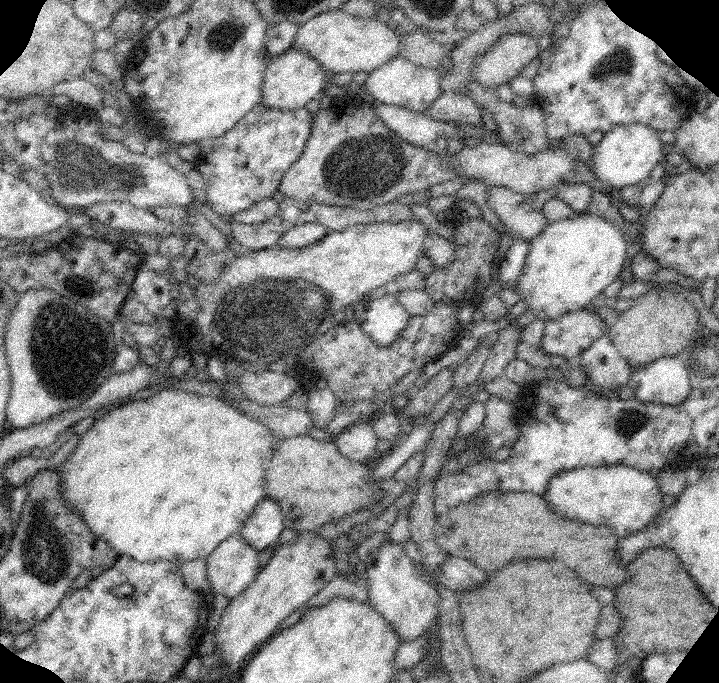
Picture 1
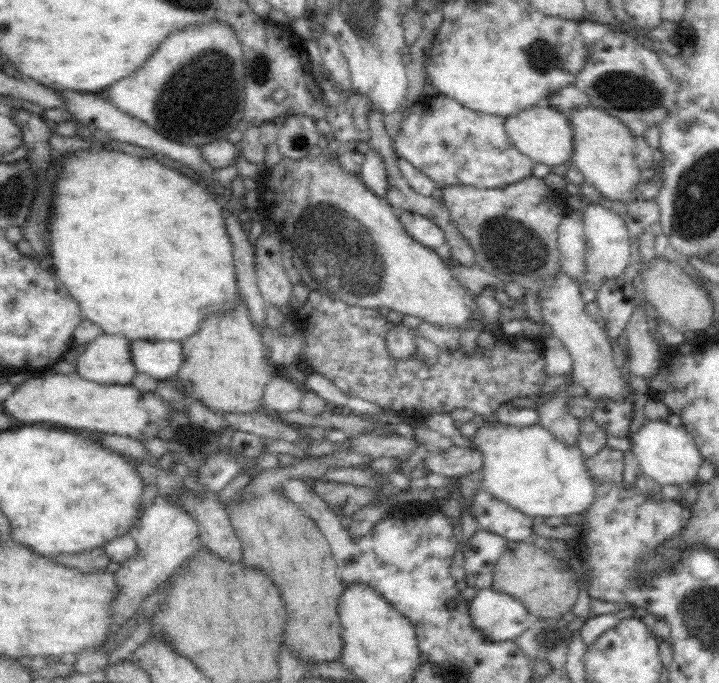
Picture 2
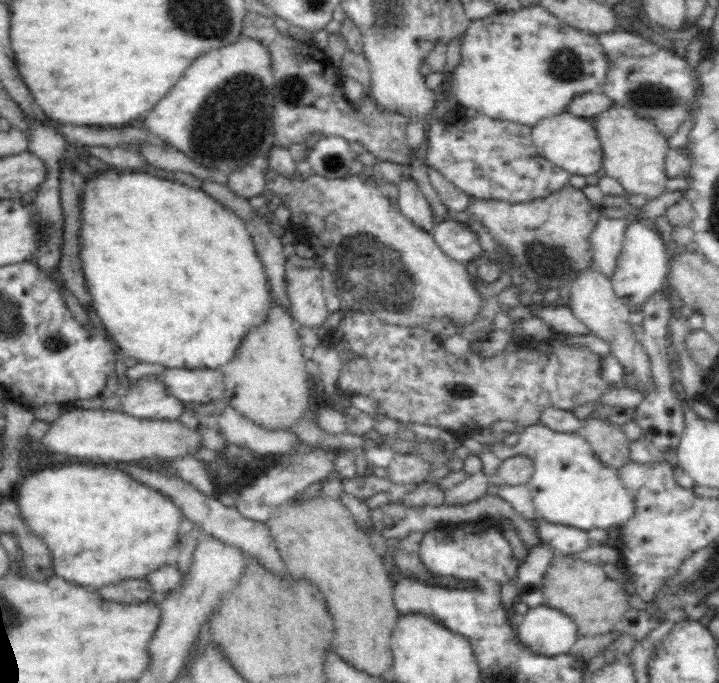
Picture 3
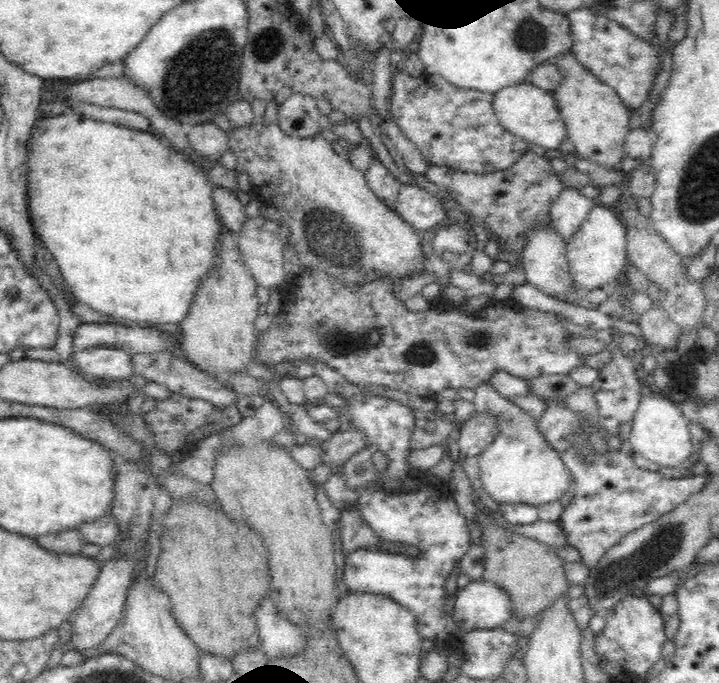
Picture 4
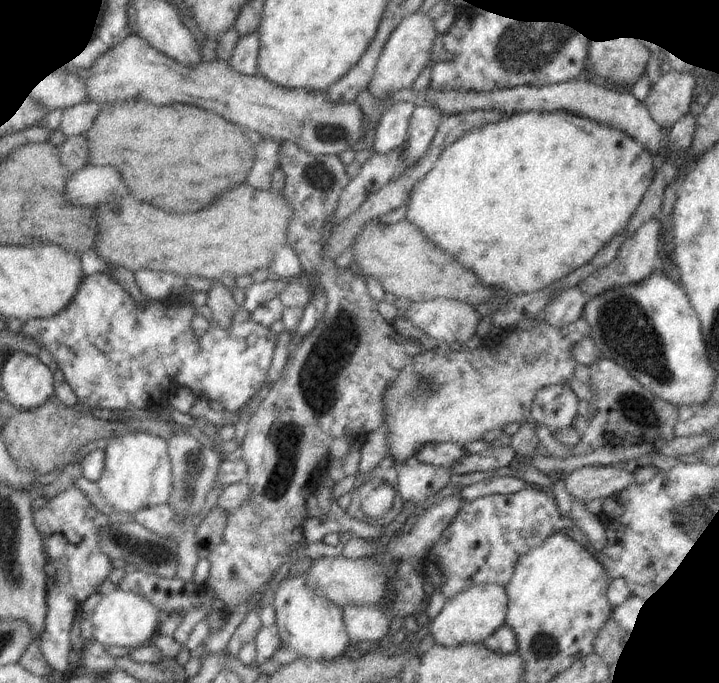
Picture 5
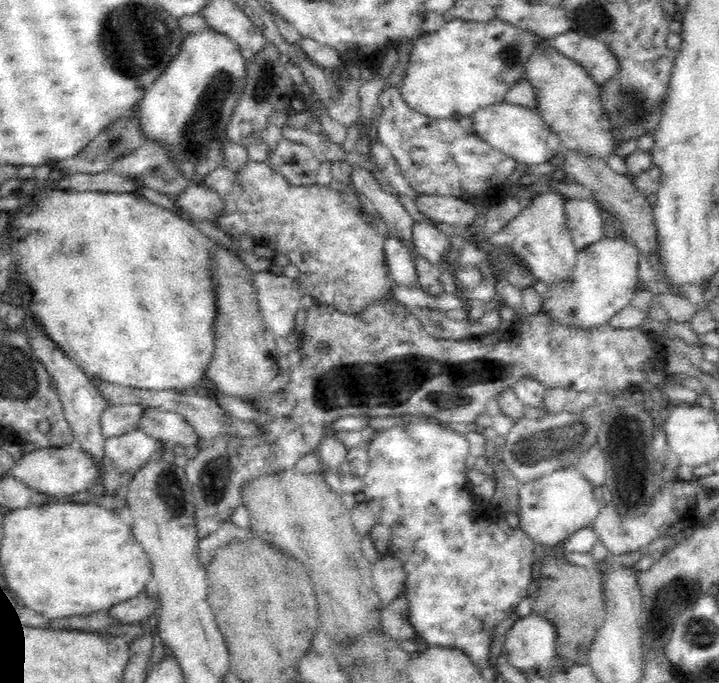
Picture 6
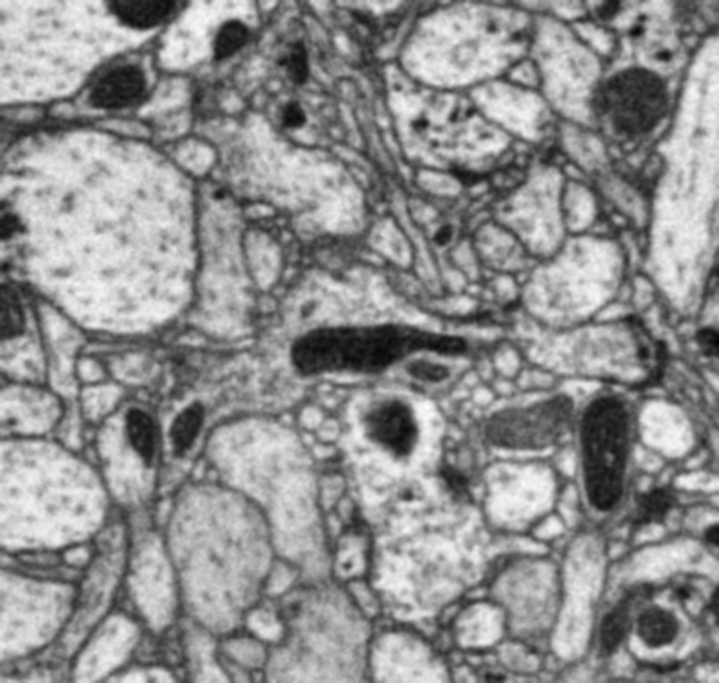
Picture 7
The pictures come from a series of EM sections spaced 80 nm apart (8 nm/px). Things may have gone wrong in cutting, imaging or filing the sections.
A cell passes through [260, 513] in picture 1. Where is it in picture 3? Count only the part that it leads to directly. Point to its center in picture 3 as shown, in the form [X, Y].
[190, 387]

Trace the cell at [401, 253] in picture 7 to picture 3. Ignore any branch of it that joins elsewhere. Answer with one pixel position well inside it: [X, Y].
[412, 202]

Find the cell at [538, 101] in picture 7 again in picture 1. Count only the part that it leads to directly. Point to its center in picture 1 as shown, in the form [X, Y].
[292, 80]

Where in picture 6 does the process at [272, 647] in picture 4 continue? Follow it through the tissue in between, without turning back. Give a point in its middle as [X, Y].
[320, 668]

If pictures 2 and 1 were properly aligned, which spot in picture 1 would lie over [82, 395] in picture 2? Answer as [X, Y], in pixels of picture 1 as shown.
[248, 608]

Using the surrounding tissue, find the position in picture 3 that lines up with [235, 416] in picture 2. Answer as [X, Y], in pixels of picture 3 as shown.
[280, 443]

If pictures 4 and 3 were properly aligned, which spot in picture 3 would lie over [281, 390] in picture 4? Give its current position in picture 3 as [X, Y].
[328, 426]

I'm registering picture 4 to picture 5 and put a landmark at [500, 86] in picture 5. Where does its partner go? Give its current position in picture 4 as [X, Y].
[23, 280]

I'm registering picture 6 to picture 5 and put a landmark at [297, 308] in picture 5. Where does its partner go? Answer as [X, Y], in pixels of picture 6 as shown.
[340, 440]

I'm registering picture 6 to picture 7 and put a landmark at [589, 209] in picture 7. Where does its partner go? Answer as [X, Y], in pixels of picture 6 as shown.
[594, 219]

